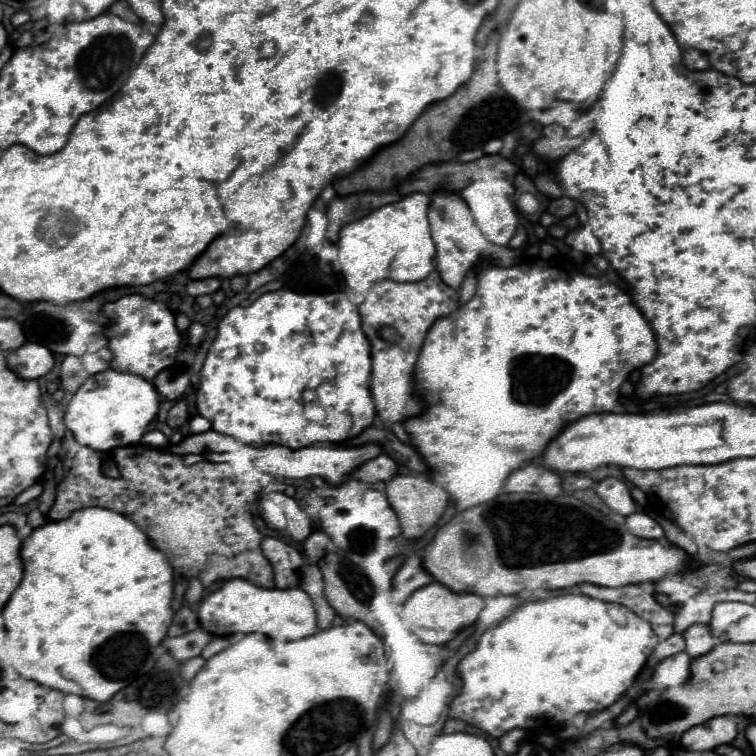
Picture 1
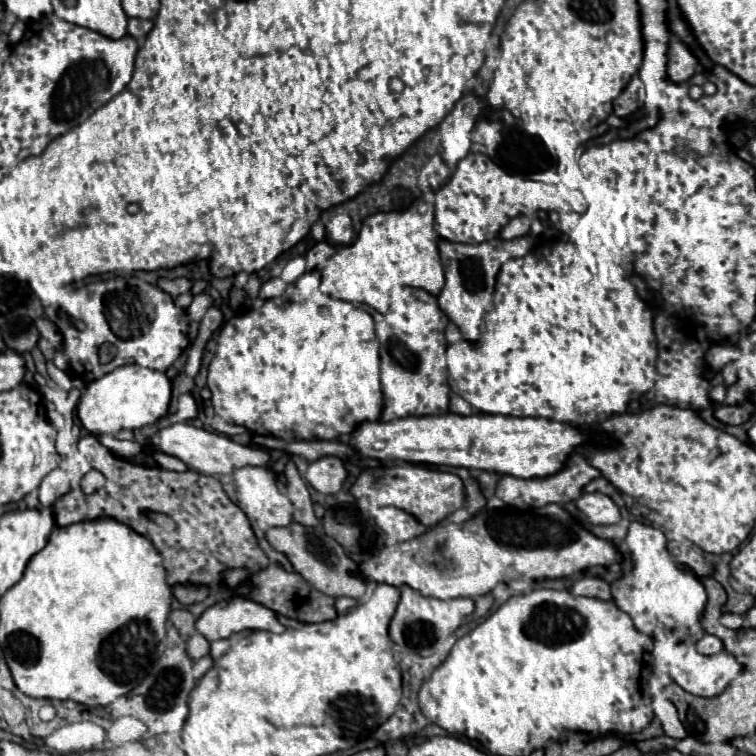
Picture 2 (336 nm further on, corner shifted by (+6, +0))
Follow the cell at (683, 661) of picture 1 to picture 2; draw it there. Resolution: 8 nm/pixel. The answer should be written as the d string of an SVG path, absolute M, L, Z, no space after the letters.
M681 642L675 646L673 656L669 658L669 674L671 678L689 694L693 696L703 696L703 698L713 698L719 696L733 678L737 678L737 674L741 672L741 664L737 662L737 658L729 652L719 652L713 656L703 656L695 650L693 642Z

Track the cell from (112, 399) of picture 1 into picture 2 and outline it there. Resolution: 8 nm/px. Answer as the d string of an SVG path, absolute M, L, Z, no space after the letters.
M127 364L87 384L77 406L77 414L81 424L95 436L117 434L123 428L133 430L155 424L159 418L168 413L169 402L171 402L171 380L163 372L143 368L137 364Z

